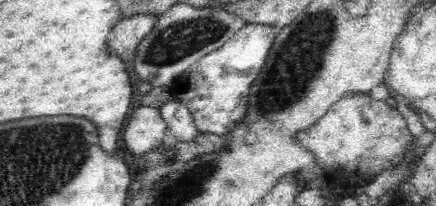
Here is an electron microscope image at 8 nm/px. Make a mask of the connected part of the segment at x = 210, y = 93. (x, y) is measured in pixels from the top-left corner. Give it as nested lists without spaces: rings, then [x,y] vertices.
[[[245,24],[219,49],[200,57],[177,77],[171,93],[188,107],[199,134],[225,136],[241,123],[247,113],[249,85],[259,75],[279,31],[275,25]]]

